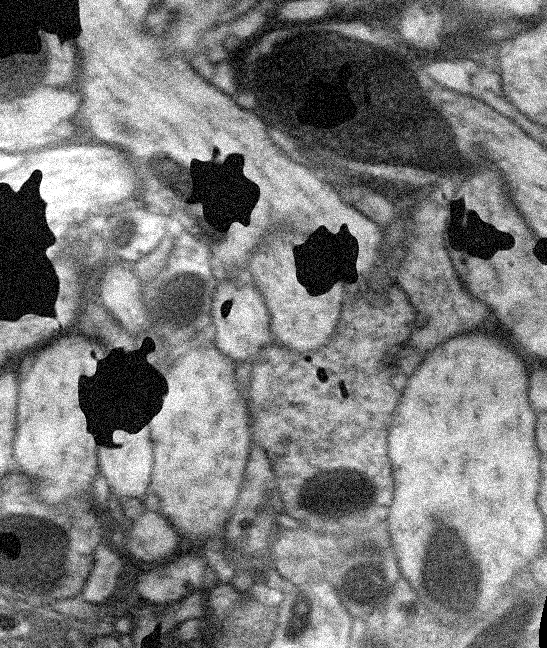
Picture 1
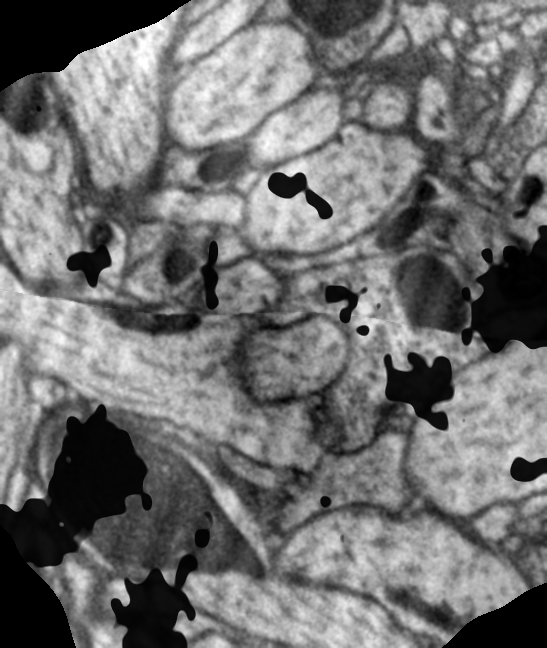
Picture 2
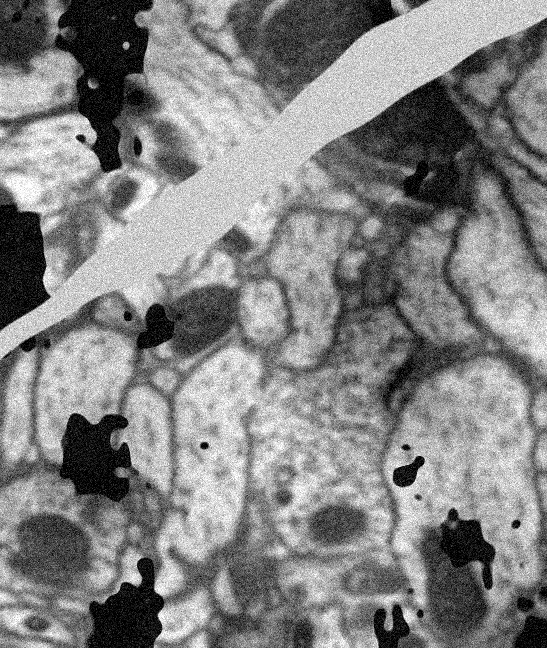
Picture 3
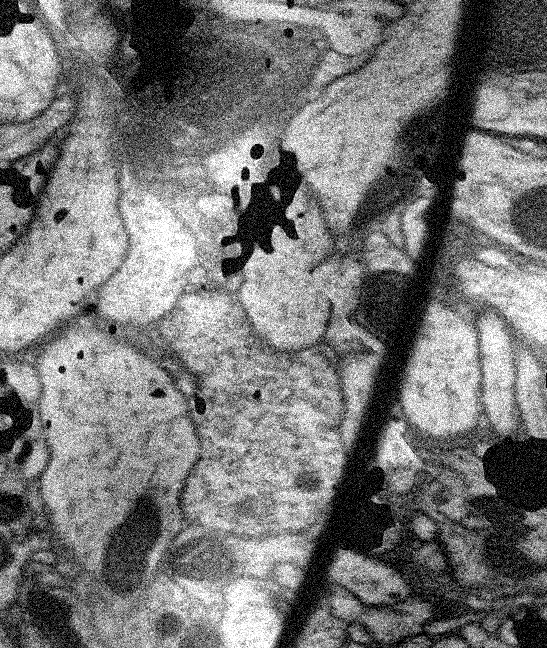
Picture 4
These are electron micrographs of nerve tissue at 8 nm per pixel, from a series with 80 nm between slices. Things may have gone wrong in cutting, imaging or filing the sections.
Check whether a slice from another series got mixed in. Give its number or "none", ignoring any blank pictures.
none

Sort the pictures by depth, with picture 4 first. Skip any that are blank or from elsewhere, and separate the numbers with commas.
4, 3, 1, 2

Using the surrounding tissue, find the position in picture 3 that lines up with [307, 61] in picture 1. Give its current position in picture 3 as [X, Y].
[301, 19]

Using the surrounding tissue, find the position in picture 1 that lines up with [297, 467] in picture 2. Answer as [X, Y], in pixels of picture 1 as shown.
[396, 255]

